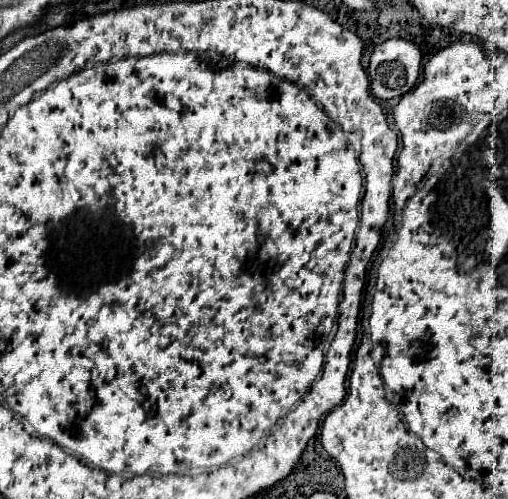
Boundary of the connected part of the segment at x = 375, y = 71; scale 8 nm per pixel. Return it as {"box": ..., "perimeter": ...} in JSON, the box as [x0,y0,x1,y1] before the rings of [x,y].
{"box":[369,39,421,99],"perimeter":[[[387,39],[377,45],[369,59],[371,93],[377,99],[393,99],[409,93],[421,73],[421,51],[405,39]]]}

